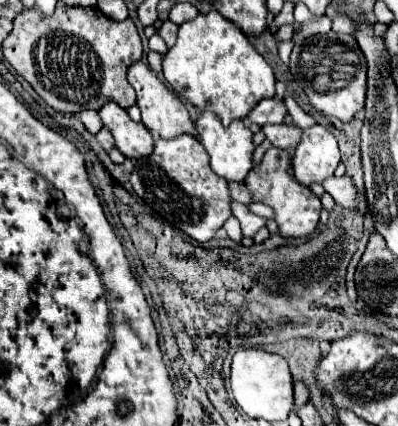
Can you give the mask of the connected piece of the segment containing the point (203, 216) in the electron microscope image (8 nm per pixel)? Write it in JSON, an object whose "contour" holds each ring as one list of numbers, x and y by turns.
{"contour":[[181,135,177,139,165,141,157,139,155,149,149,157,135,161,135,171,131,173,131,185,135,193,169,225,181,229,195,241,209,241,215,237,217,229,233,215,231,213,231,193,227,181,217,177,209,165,209,155,203,145,191,135]]}

